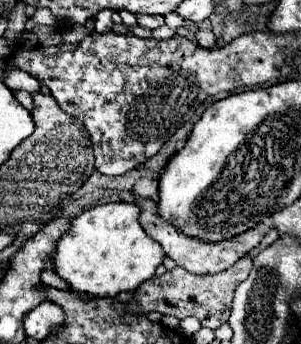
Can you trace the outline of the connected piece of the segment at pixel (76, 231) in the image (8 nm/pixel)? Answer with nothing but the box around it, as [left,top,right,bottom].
[53,201,165,297]

